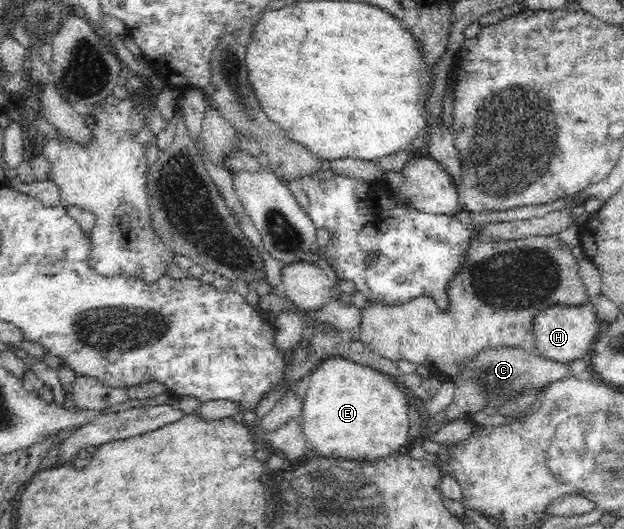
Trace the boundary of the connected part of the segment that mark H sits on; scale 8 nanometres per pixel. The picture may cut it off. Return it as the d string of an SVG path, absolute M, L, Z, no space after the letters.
M590 301L580 306L554 305L540 311L533 321L535 351L546 359L570 363L576 358L582 358L588 352L588 348L593 346L594 339L600 334L601 323Z

